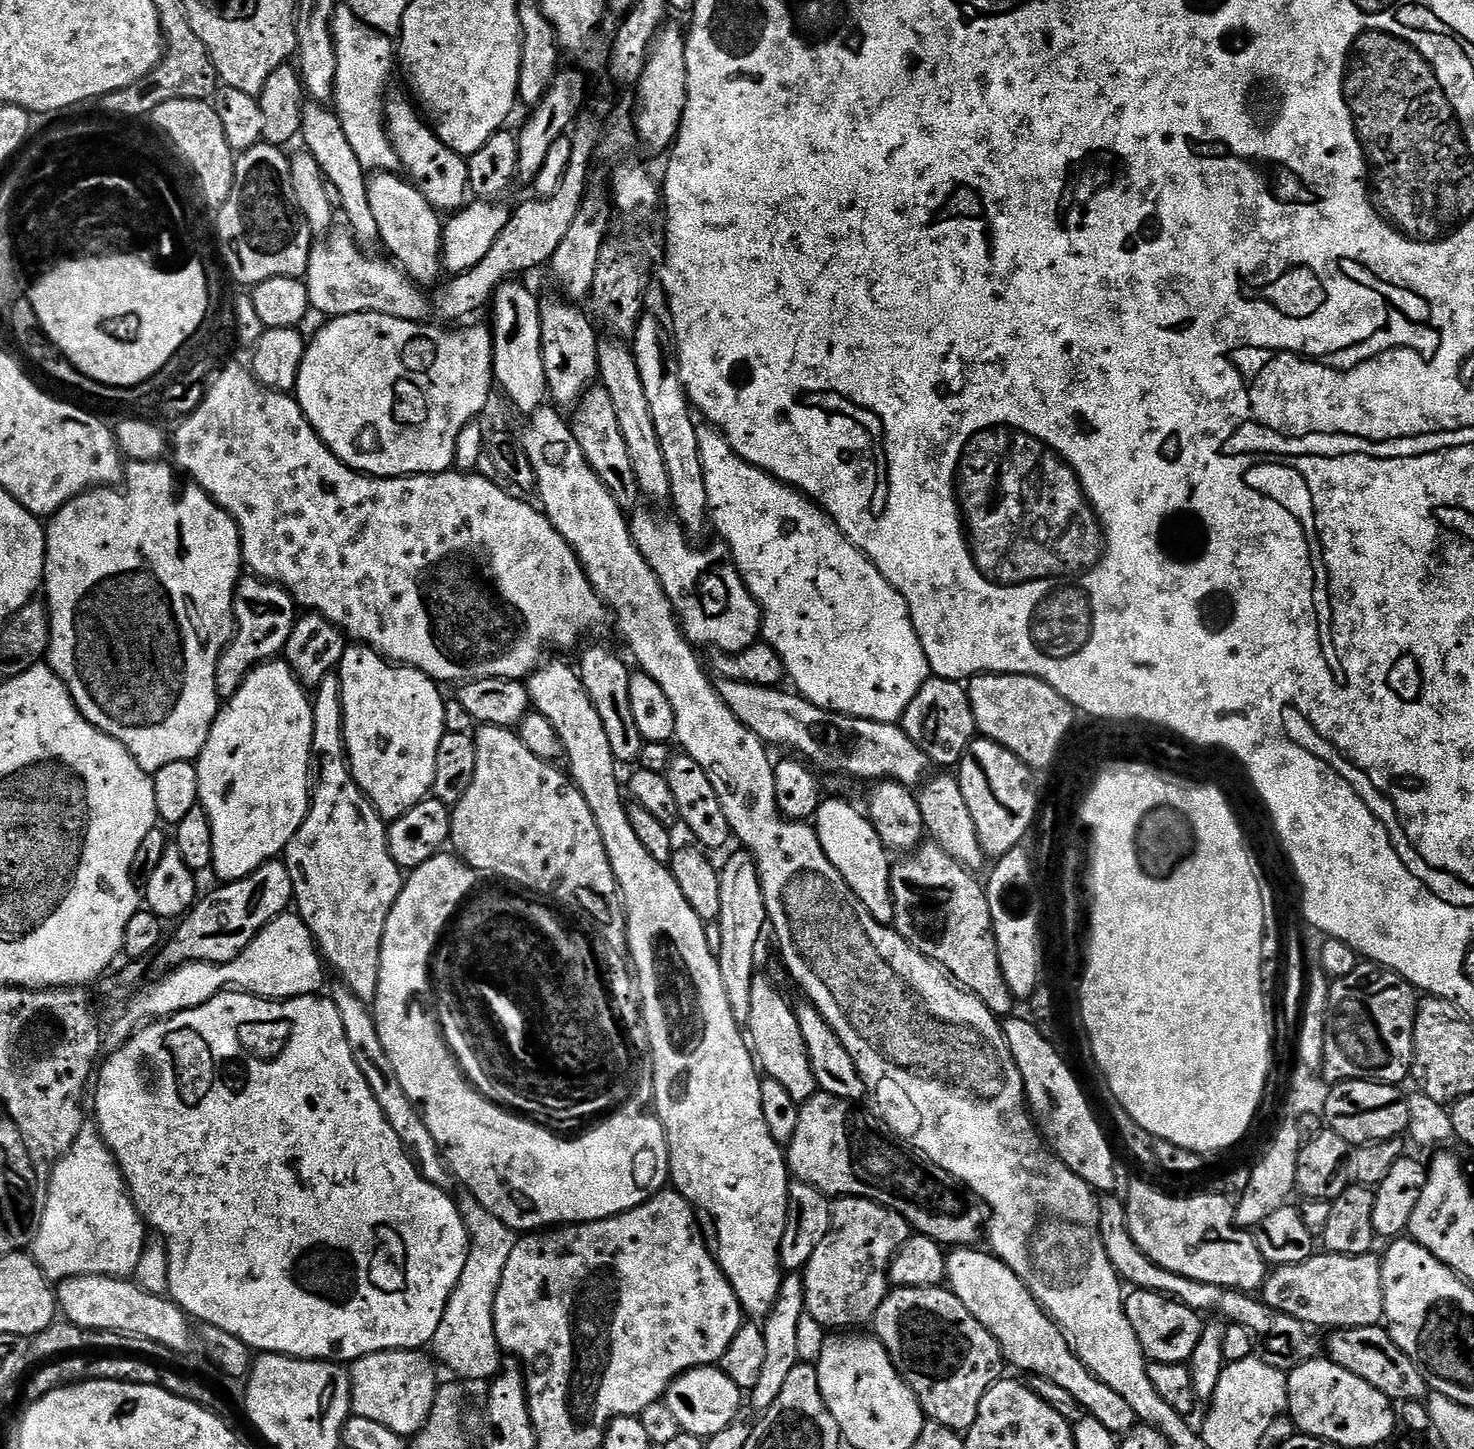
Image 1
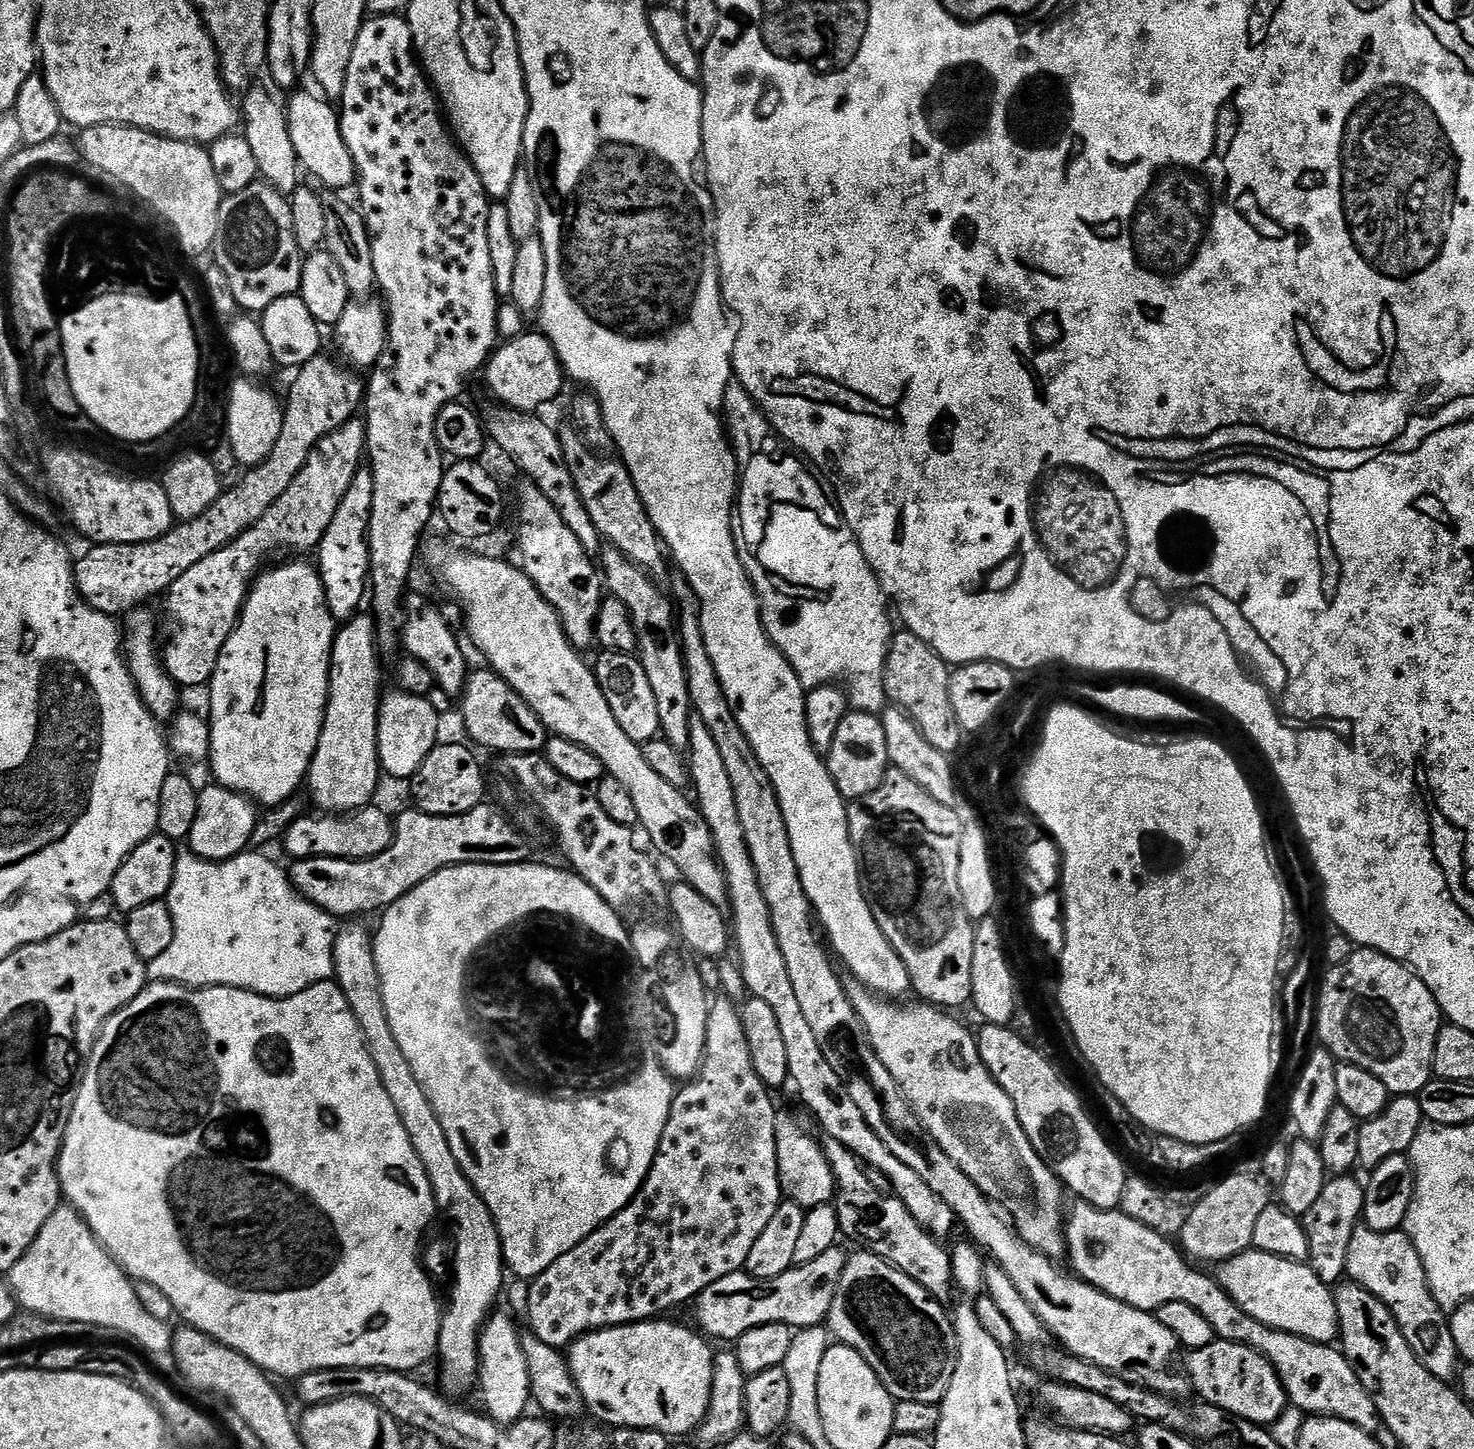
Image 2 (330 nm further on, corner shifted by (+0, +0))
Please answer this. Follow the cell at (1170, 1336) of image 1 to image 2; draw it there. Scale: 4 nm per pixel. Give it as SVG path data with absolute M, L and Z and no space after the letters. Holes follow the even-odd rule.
M1217 1338L1210 1346L1191 1349L1187 1356L1187 1383L1200 1395L1197 1397L1203 1403L1230 1410L1232 1416L1261 1426L1271 1426L1289 1407L1288 1395L1274 1366L1258 1350Z

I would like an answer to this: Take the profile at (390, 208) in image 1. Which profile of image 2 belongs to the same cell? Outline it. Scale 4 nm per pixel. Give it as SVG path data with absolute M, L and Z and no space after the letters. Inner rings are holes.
M296 90L291 93L292 101L287 101L288 129L290 142L294 142L297 161L316 180L321 180L328 190L343 190L357 183L356 163L342 138L340 117L337 109L327 99L319 95Z

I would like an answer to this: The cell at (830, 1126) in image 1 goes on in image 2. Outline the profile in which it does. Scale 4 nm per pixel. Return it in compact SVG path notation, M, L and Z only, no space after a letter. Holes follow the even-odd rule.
M781 1111L776 1117L776 1149L780 1190L791 1203L805 1210L833 1203L837 1194L836 1176L827 1161L821 1141L816 1141L788 1112Z

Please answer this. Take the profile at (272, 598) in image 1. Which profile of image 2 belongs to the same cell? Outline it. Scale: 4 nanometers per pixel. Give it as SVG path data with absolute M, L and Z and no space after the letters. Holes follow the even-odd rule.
M360 418L348 420L342 426L338 426L338 430L323 436L318 446L310 450L310 458L306 458L306 466L302 466L294 482L290 482L286 494L282 494L282 498L278 498L278 502L274 502L270 510L266 510L264 517L254 527L246 529L234 542L222 546L222 550L202 558L202 562L196 563L195 566L190 566L190 570L186 570L182 578L173 582L166 593L168 612L172 615L172 637L169 638L165 648L163 645L162 663L168 677L181 689L196 688L199 684L207 685L211 681L214 670L218 666L218 658L222 654L222 646L226 646L226 638L230 638L230 634L240 623L240 611L244 609L244 603L256 577L269 563L267 560L275 552L311 553L320 545L322 534L326 534L346 490L350 490L350 482L354 474L362 466L367 443L368 425Z

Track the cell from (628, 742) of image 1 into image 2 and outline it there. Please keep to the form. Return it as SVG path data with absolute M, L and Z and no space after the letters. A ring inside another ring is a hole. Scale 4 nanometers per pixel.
M530 482L520 488L520 509L516 512L516 544L520 547L520 560L525 574L548 600L549 606L560 615L560 624L573 648L585 650L593 647L596 635L596 616L599 614L602 576L593 557L583 549L570 526L562 522L562 514Z

